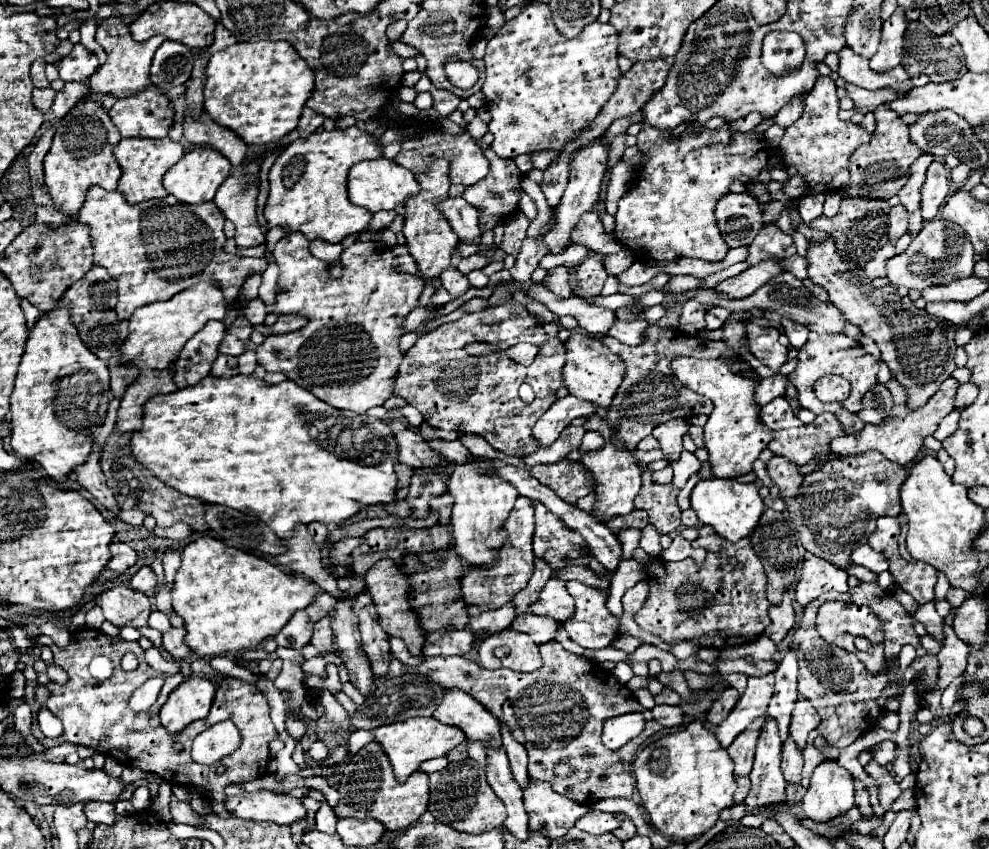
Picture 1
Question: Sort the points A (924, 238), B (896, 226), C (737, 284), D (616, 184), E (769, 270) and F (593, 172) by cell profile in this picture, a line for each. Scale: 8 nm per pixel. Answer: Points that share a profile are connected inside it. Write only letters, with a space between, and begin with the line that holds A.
A
B
C E
D
F

